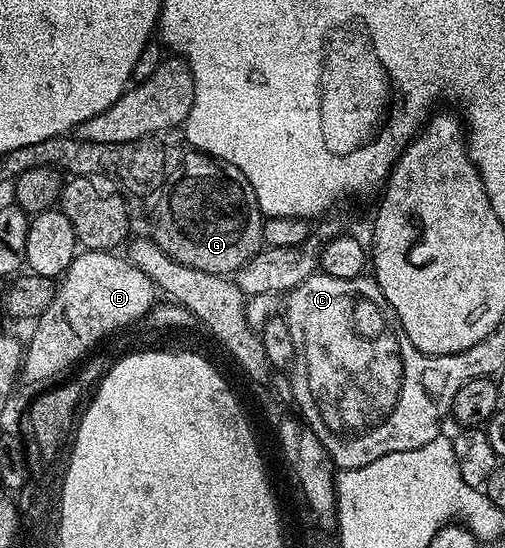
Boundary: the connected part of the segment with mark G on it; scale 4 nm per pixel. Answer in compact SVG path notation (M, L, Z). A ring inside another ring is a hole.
M189 149L186 152L178 163L176 160L168 168L162 192L169 193L173 199L165 207L166 217L154 217L151 238L167 257L191 269L232 276L263 246L263 216L257 208L257 199L239 169L203 151Z

